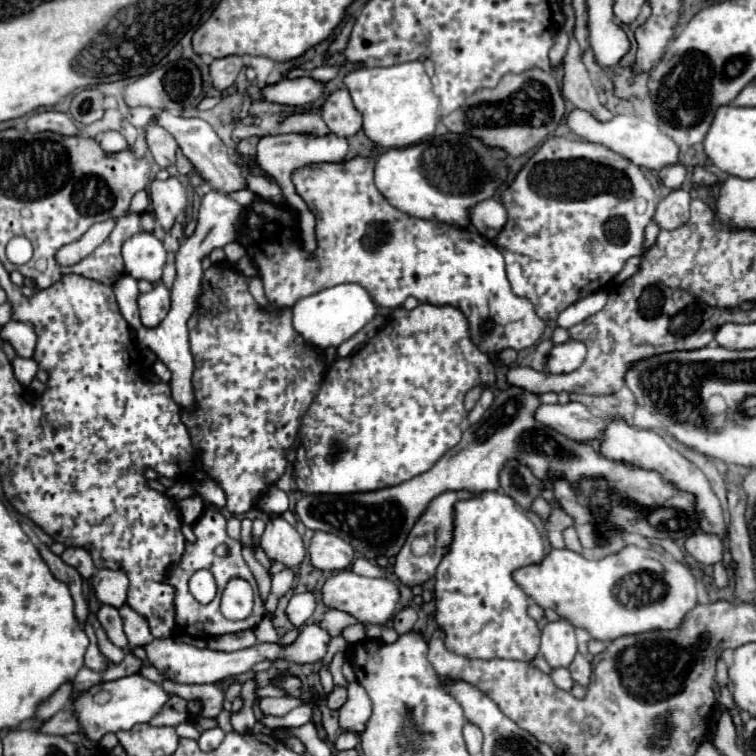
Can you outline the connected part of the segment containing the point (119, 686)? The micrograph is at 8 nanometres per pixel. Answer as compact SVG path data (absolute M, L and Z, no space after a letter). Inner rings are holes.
M133 674L119 680L95 684L87 692L81 692L73 700L73 712L79 722L79 734L91 742L99 742L109 732L131 730L135 724L149 722L165 702L167 702L167 692L159 684L143 678L141 674ZM99 692L107 692L109 696L107 702L95 702L93 696Z

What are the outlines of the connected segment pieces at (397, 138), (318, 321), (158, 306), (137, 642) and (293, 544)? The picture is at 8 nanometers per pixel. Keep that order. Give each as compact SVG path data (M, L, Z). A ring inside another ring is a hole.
M419 60L395 64L389 68L357 68L345 74L345 86L355 108L363 116L367 138L385 148L413 146L435 132L439 114L439 98L431 90L431 80Z
M339 284L307 296L293 306L293 328L315 348L337 348L341 342L355 336L369 320L379 314L377 304L359 284Z
M157 282L153 290L139 294L139 314L143 326L147 328L157 326L167 316L169 306L171 306L171 290L163 282Z
M125 604L119 612L121 612L121 618L123 618L123 628L125 628L125 634L127 634L127 640L129 640L129 648L145 646L153 640L147 620L143 620L135 610L131 610Z
M275 516L267 522L259 546L265 550L271 562L281 562L283 566L297 568L305 558L305 548L299 532L287 524L281 516Z

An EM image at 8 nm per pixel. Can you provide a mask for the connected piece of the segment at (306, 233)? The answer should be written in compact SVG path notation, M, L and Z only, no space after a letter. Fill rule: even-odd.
M279 134L279 136L263 136L257 144L257 150L255 150L255 164L261 166L263 172L271 174L279 188L283 190L283 196L285 200L297 210L297 216L299 216L299 236L303 240L303 246L305 246L305 252L309 258L315 256L315 250L317 250L317 240L315 240L315 216L313 212L309 210L309 206L303 202L303 198L295 192L295 186L291 182L291 172L305 166L305 164L317 164L317 162L341 162L345 160L347 156L347 140L345 138L339 138L335 134L329 134L329 136L319 136L319 138L309 138L305 134Z

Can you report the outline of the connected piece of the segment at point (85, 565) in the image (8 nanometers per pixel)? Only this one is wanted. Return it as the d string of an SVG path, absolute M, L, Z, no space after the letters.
M67 548L63 554L61 554L61 560L67 564L67 566L73 566L83 582L87 582L93 574L95 574L95 568L93 568L93 560L91 560L91 554L83 548Z

